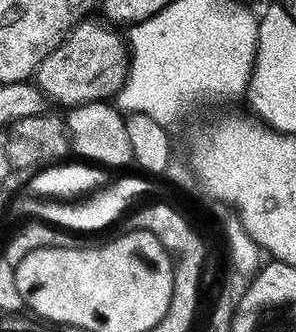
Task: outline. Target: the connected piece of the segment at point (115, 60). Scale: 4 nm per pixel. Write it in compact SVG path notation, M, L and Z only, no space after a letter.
M87 18L76 25L67 37L43 58L34 75L37 88L49 101L58 102L64 105L64 108L115 97L128 75L130 55L125 37L121 33L118 35L110 32L107 25L104 27L93 20Z

